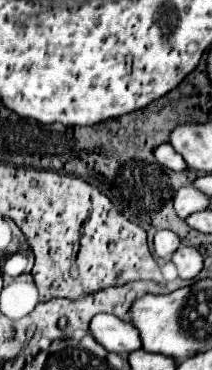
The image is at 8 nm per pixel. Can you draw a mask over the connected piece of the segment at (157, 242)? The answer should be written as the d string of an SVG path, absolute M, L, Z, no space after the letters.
M157 231L155 233L155 237L153 237L153 249L155 249L155 253L159 255L159 257L163 257L163 259L169 259L171 257L171 253L177 249L181 245L181 241L179 241L179 237L173 233L173 231Z

